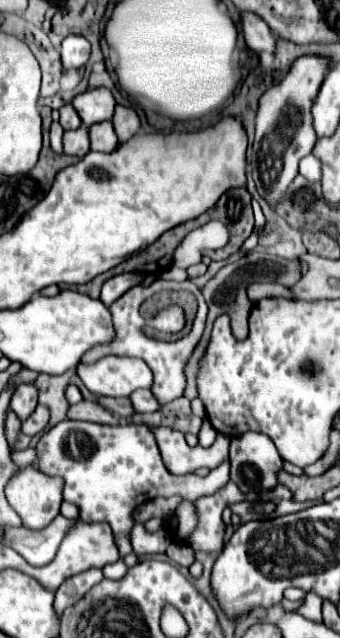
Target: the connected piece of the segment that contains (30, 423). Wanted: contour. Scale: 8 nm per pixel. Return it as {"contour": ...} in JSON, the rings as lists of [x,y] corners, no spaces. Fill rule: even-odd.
{"contour":[[[39,404],[39,406],[37,406],[37,410],[29,416],[29,420],[25,420],[25,422],[23,422],[21,432],[23,432],[23,434],[27,434],[27,436],[35,436],[35,434],[39,434],[39,432],[49,424],[49,416],[51,416],[49,408],[47,408],[47,406],[43,406],[43,404]]]}

